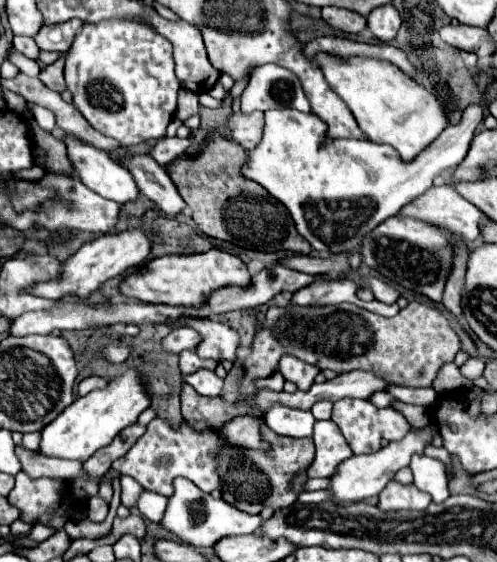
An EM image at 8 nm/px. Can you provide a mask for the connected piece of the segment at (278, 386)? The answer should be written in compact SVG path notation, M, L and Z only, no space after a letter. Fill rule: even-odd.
M274 371L274 373L272 373L272 377L254 379L254 383L256 383L256 387L258 387L258 389L262 389L262 387L268 387L268 389L272 389L272 391L282 391L284 377L282 377L278 371Z

